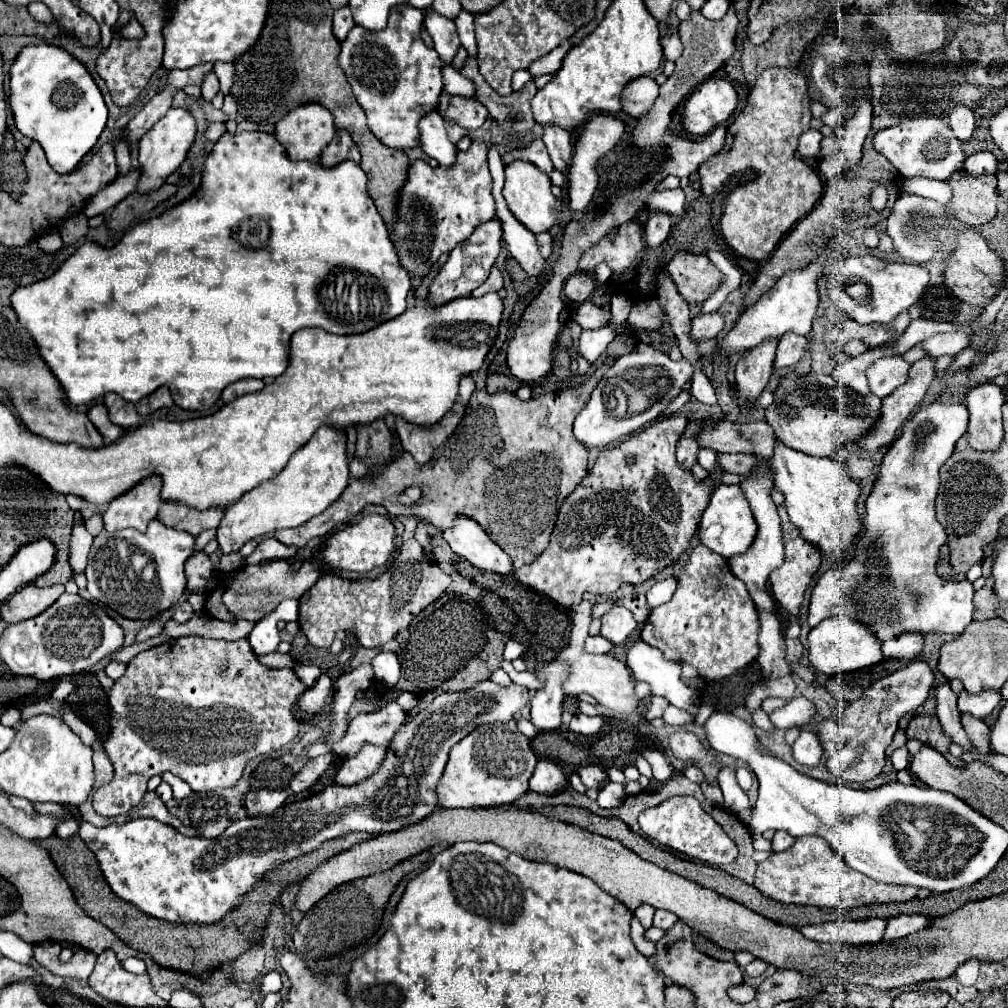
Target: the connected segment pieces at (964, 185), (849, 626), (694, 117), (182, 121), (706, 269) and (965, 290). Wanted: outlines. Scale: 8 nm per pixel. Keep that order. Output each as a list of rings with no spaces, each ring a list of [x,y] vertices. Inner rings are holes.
[[[956,172],[948,180],[948,184],[954,190],[950,210],[960,222],[966,222],[970,226],[982,226],[996,216],[996,176],[972,178],[966,172]]]
[[[836,614],[820,622],[816,628],[808,634],[808,658],[810,664],[822,672],[822,674],[840,674],[840,672],[854,672],[866,666],[872,666],[884,658],[882,654],[882,640],[876,638],[876,634],[860,624],[854,618],[848,618],[846,614]]]
[[[708,78],[698,84],[682,108],[682,126],[690,138],[702,138],[724,124],[736,110],[736,92],[728,80]]]
[[[170,108],[154,124],[154,128],[150,128],[142,136],[142,140],[138,144],[140,180],[138,180],[136,190],[140,194],[150,194],[152,190],[158,190],[166,182],[166,178],[180,168],[180,164],[184,162],[188,150],[194,144],[194,138],[196,138],[196,120],[194,120],[194,116],[188,110],[184,110],[184,108]]]
[[[678,252],[668,264],[668,272],[690,306],[708,300],[722,284],[722,272],[708,260],[708,256]]]
[[[960,230],[954,256],[948,260],[944,276],[946,276],[946,286],[962,302],[972,304],[972,306],[984,306],[984,308],[994,300],[994,296],[998,296],[998,292],[1006,280],[1004,260],[988,248],[986,240],[980,234],[976,234],[972,230]]]

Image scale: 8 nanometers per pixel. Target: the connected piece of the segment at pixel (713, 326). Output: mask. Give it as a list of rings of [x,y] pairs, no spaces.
[[[718,312],[700,314],[700,316],[692,318],[690,338],[696,342],[698,340],[710,340],[710,338],[716,338],[722,330],[724,330],[724,318]]]

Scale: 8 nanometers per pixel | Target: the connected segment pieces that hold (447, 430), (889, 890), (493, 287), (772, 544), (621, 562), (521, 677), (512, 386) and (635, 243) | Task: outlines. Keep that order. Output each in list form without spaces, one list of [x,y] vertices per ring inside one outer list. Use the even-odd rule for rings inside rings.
[[[464,376],[460,382],[460,394],[454,402],[452,410],[432,430],[424,430],[420,426],[414,426],[414,424],[408,424],[408,422],[396,418],[402,448],[408,454],[412,454],[412,458],[416,462],[420,462],[420,464],[430,462],[434,456],[434,450],[440,448],[452,436],[456,426],[460,424],[472,392],[474,392],[474,380],[472,380],[472,376]]]
[[[816,836],[796,838],[794,846],[786,852],[774,854],[766,862],[758,864],[754,886],[786,904],[808,904],[808,906],[822,906],[822,908],[848,908],[848,906],[862,906],[874,902],[906,902],[916,898],[918,888],[914,886],[898,886],[898,884],[882,884],[876,882],[856,870],[852,870],[828,842]]]
[[[492,266],[492,272],[490,272],[488,280],[486,280],[484,284],[480,284],[480,286],[472,292],[472,296],[484,296],[486,292],[498,292],[498,290],[502,290],[502,288],[504,288],[502,270],[496,268],[496,266]]]
[[[758,456],[758,460],[760,460],[760,464],[758,464],[758,468],[754,470],[756,478],[746,478],[746,480],[740,482],[740,486],[742,486],[742,490],[744,490],[748,502],[750,502],[750,508],[752,508],[752,512],[754,512],[754,518],[756,518],[756,522],[758,522],[758,536],[756,536],[754,544],[750,546],[750,550],[748,550],[746,554],[730,558],[728,564],[730,564],[730,568],[732,568],[732,574],[738,576],[738,578],[746,584],[748,594],[750,594],[750,598],[754,600],[754,604],[756,604],[758,608],[762,608],[762,610],[774,612],[774,602],[772,602],[772,598],[770,598],[770,594],[768,594],[768,576],[770,576],[772,570],[780,568],[782,562],[784,562],[784,542],[782,542],[782,526],[780,526],[778,512],[776,512],[776,504],[774,504],[772,498],[770,498],[770,490],[772,490],[774,482],[772,482],[772,478],[768,478],[768,476],[764,474],[764,470],[766,470],[766,460],[760,458],[760,456]]]
[[[670,416],[666,420],[654,422],[646,430],[640,430],[626,442],[602,450],[592,474],[588,474],[576,492],[570,494],[562,504],[556,528],[550,536],[550,546],[532,564],[518,568],[514,576],[524,586],[548,594],[562,606],[576,606],[582,602],[582,594],[586,592],[612,596],[622,584],[642,584],[674,564],[680,554],[690,548],[690,540],[700,524],[702,512],[708,506],[708,498],[714,492],[714,478],[710,474],[704,480],[698,480],[676,460],[676,444],[686,424],[686,418]],[[628,454],[636,456],[636,464],[630,466],[624,462]]]
[[[528,670],[526,672],[516,672],[516,674],[510,674],[510,678],[512,678],[514,684],[522,684],[528,690],[540,688],[540,682],[536,682],[536,674],[534,672],[528,672]]]
[[[492,374],[486,380],[486,392],[496,394],[496,392],[516,392],[520,388],[520,382],[516,378],[504,376],[504,374]]]
[[[628,222],[628,224],[620,226],[614,240],[610,240],[606,236],[606,238],[602,238],[602,242],[598,246],[590,248],[584,254],[584,258],[580,260],[578,270],[588,272],[596,264],[606,262],[612,268],[612,272],[622,272],[636,262],[642,248],[644,248],[642,226],[638,222]]]

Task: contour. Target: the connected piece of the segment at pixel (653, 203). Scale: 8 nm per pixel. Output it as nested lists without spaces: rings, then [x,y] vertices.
[[[664,190],[664,192],[652,192],[648,196],[648,208],[660,208],[672,216],[680,216],[684,210],[684,190]]]

